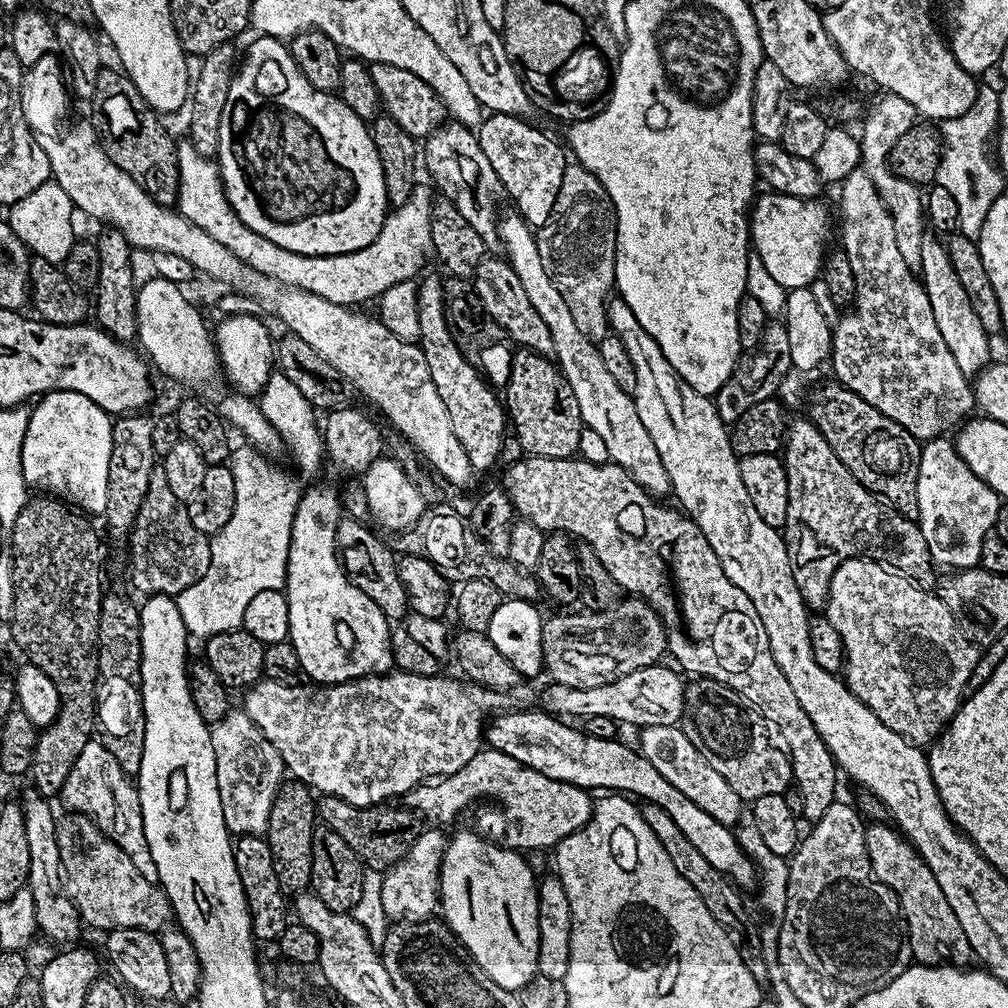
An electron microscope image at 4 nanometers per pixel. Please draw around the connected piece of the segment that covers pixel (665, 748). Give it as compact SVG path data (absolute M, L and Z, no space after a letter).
M671 724L670 726L650 726L639 729L640 751L644 757L657 770L666 782L674 786L676 790L681 790L690 801L696 806L705 810L715 821L722 822L729 826L736 826L740 822L742 815L742 801L738 794L722 778L709 762L700 754L700 750L690 742L690 738L684 733L683 727Z

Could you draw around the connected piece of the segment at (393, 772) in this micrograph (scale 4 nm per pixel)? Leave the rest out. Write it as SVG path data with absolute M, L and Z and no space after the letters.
M389 670L383 674L359 676L356 680L348 680L344 684L322 685L315 682L283 684L282 682L261 678L243 693L244 704L242 704L242 708L243 711L248 713L248 717L256 723L258 730L262 730L262 734L272 743L274 750L278 750L285 769L295 779L302 781L317 793L337 796L359 808L371 808L391 801L388 800L391 796L402 798L412 788L417 788L418 785L431 781L433 778L452 776L458 770L462 770L462 766L466 766L466 762L470 762L470 758L474 758L477 752L481 751L482 741L486 736L486 721L489 717L501 710L508 710L513 707L513 693L511 691L484 688L480 684L471 682L459 684L456 680L447 680L446 676L444 674L423 676L422 674L406 674L405 672Z

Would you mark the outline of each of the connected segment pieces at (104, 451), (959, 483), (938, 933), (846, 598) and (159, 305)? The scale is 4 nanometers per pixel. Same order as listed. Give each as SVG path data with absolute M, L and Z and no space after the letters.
M45 392L35 404L22 442L25 485L63 498L81 513L103 514L108 505L113 417L77 392Z
M951 439L927 441L920 452L918 523L922 538L926 538L933 565L944 570L977 567L982 554L982 538L995 529L1002 498L989 484L982 482L982 478L978 478L970 466L966 466Z
M872 822L867 825L864 837L866 850L872 863L872 875L883 887L889 888L900 900L900 913L904 915L904 925L908 927L908 941L912 958L918 964L951 964L953 966L968 966L973 963L972 947L966 942L966 934L954 910L950 910L950 902L946 902L946 894L942 894L942 886L938 886L938 878L926 866L919 852L908 843L907 839L895 827L884 822Z
M857 558L855 560L842 562L842 566L838 566L838 570L834 570L834 578L830 582L830 590L828 591L826 615L830 626L834 626L834 630L838 630L838 638L842 638L845 662L842 669L842 676L847 683L848 689L851 690L883 724L890 726L890 730L894 730L894 734L906 738L911 744L917 746L931 745L936 737L948 727L948 721L951 720L952 717L956 715L956 711L960 709L960 705L966 696L966 689L970 682L970 674L974 673L974 666L981 655L981 649L973 644L972 641L965 636L964 629L957 625L956 618L952 615L952 611L946 606L946 602L942 602L942 598L938 598L935 592L921 588L915 579L909 578L907 575L901 574L877 561L867 558Z
M153 275L152 280L141 283L136 289L136 331L148 336L148 348L160 352L160 364L172 380L181 380L188 388L208 388L221 371L220 357L216 354L216 341L210 328L204 325L204 316L184 297L185 289L166 278Z

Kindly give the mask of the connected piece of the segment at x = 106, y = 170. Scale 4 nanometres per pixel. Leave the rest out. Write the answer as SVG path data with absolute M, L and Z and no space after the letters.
M55 53L45 54L38 62L31 65L24 73L23 84L20 87L20 101L22 102L24 120L32 131L36 144L46 150L46 158L50 158L52 167L51 179L72 199L73 209L85 212L96 220L105 220L105 225L111 226L115 231L121 232L133 249L145 248L148 254L154 252L166 252L178 254L180 258L186 258L197 273L205 272L212 280L225 284L225 289L239 292L242 295L252 296L256 300L263 301L269 308L276 311L276 316L285 324L287 331L304 342L322 355L339 374L345 375L356 387L361 397L368 399L370 403L377 404L380 412L389 420L391 427L405 437L417 449L419 455L434 469L435 475L441 481L449 480L452 484L464 488L472 480L474 469L470 458L466 458L466 450L462 450L462 442L454 434L454 426L450 426L450 414L446 414L446 406L438 395L438 389L434 386L434 378L430 378L430 366L426 366L426 358L422 354L419 343L411 340L398 338L390 330L386 330L384 323L378 319L372 320L363 316L360 310L346 304L335 304L318 294L310 294L301 288L289 288L271 280L266 274L251 268L246 262L242 262L222 242L210 238L206 230L194 226L181 216L179 211L171 207L159 204L130 174L118 170L114 162L104 153L98 143L96 129L91 123L71 124L68 121L68 108L65 98L68 95L66 80L62 78L61 59Z

